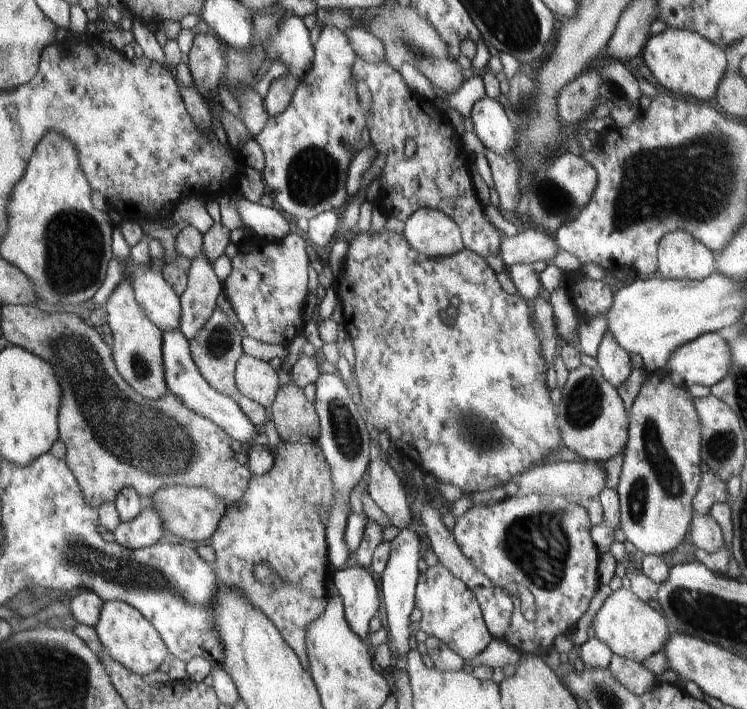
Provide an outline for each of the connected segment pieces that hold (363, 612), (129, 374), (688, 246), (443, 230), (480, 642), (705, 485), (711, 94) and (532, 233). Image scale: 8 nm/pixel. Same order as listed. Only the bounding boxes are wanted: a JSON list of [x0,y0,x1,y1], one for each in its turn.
[[329,567,380,641],[106,279,169,400],[657,230,717,281],[404,209,465,259],[415,562,493,662],[691,471,726,515],[642,27,728,102],[498,225,560,269]]

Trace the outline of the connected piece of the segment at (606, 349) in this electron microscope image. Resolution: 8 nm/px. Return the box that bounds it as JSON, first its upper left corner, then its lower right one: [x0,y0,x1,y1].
[596,332,634,389]

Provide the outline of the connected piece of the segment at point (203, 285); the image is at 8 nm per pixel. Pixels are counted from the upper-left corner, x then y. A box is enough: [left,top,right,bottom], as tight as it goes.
[178,250,222,339]

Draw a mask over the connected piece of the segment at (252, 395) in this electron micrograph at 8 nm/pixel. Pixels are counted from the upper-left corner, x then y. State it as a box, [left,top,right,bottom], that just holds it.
[235,354,280,409]

